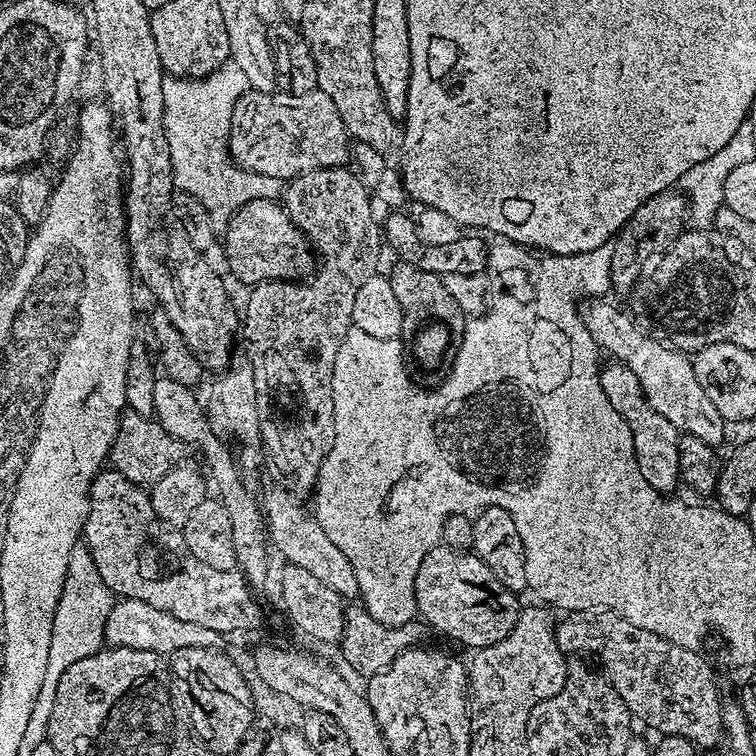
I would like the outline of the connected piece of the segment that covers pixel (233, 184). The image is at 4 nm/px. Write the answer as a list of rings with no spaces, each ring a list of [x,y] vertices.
[[[226,63],[217,72],[200,80],[187,80],[181,76],[165,75],[162,82],[164,103],[164,129],[166,142],[170,142],[172,177],[179,191],[193,195],[197,205],[208,211],[208,216],[219,226],[228,220],[248,200],[279,197],[281,181],[266,174],[247,172],[237,168],[228,153],[228,134],[232,130],[232,115],[238,98],[249,91],[248,79],[234,63]]]

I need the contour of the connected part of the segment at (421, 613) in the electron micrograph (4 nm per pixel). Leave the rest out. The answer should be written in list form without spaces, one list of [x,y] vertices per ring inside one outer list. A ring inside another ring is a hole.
[[[445,546],[431,548],[426,558],[422,558],[422,566],[418,566],[415,578],[415,594],[419,619],[431,631],[433,628],[434,631],[472,648],[471,650],[479,650],[486,646],[494,646],[494,642],[502,642],[502,638],[506,638],[514,630],[522,607],[521,597],[515,592],[506,590],[506,586],[502,586],[502,582],[494,578],[494,570],[490,570],[486,562],[482,562],[471,551],[456,552]]]

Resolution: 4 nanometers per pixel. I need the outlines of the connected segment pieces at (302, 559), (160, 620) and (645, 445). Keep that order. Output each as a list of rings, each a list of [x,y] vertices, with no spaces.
[[[273,486],[268,493],[262,497],[263,514],[266,517],[267,537],[271,547],[285,556],[285,561],[294,566],[302,566],[318,582],[330,586],[345,601],[352,602],[357,599],[358,589],[356,586],[356,575],[354,566],[350,566],[350,558],[330,542],[330,534],[322,530],[322,526],[316,521],[315,515],[303,508],[301,501],[286,489]]]
[[[117,599],[106,618],[104,639],[114,648],[133,648],[150,650],[161,654],[171,654],[183,648],[215,648],[222,640],[221,633],[206,630],[195,622],[179,621],[178,618],[164,610],[155,609],[144,601]]]
[[[619,362],[605,363],[600,370],[600,385],[606,398],[610,398],[610,406],[614,406],[614,410],[622,414],[626,426],[630,426],[634,454],[638,458],[638,470],[642,470],[642,478],[646,478],[646,482],[650,482],[650,486],[662,494],[675,493],[672,491],[676,484],[681,483],[678,442],[682,433],[670,426],[670,422],[666,422],[666,418],[662,418],[662,414],[650,406],[638,378],[634,378],[634,370],[626,365]]]

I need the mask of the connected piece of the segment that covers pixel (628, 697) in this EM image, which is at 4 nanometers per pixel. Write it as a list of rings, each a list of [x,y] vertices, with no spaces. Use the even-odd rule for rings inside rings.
[[[569,612],[563,619],[556,625],[556,641],[560,649],[565,654],[593,652],[604,667],[602,672],[608,683],[618,690],[622,702],[626,702],[628,711],[639,723],[641,720],[660,736],[686,738],[701,749],[721,743],[724,736],[724,710],[720,688],[716,685],[715,672],[699,656],[701,653],[697,649],[674,646],[674,642],[666,642],[666,638],[658,638],[658,634],[650,634],[650,630],[642,630],[612,612]]]

